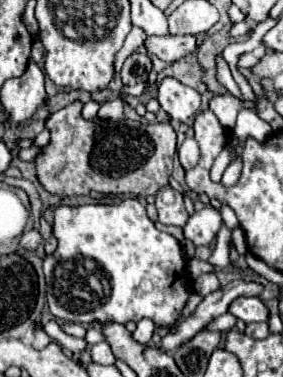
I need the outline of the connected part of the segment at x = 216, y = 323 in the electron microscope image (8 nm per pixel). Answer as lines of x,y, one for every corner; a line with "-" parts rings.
223,314
223,316
219,316
219,318
215,318
209,326
207,326
207,330
221,330
223,334
227,334
229,330
233,330
235,328
235,322
237,322
237,318
233,316
233,314

